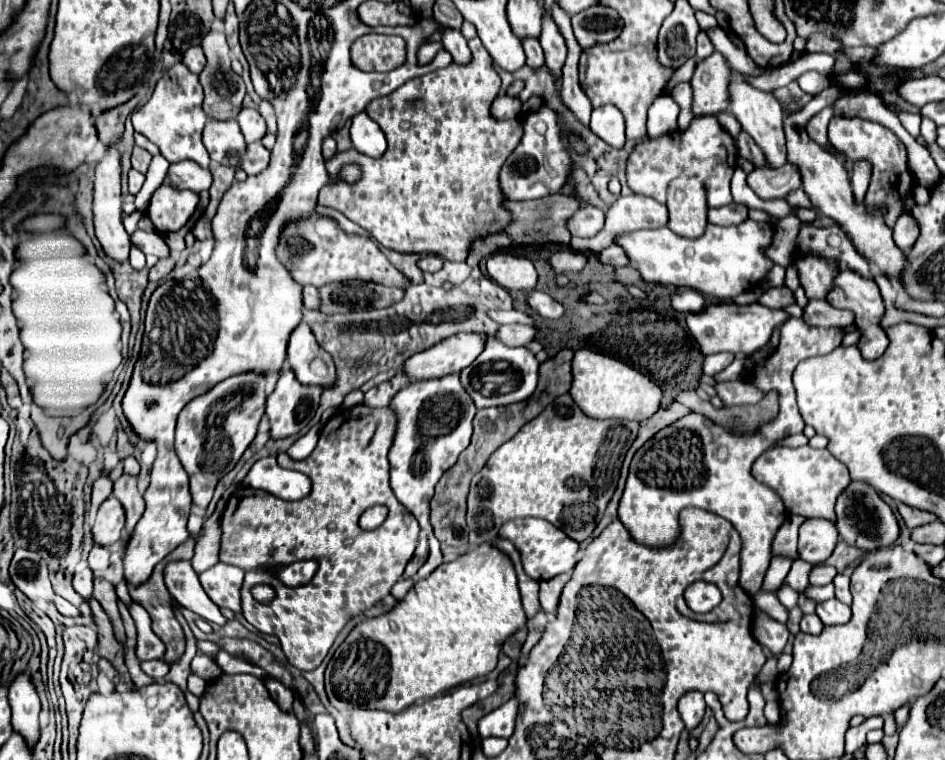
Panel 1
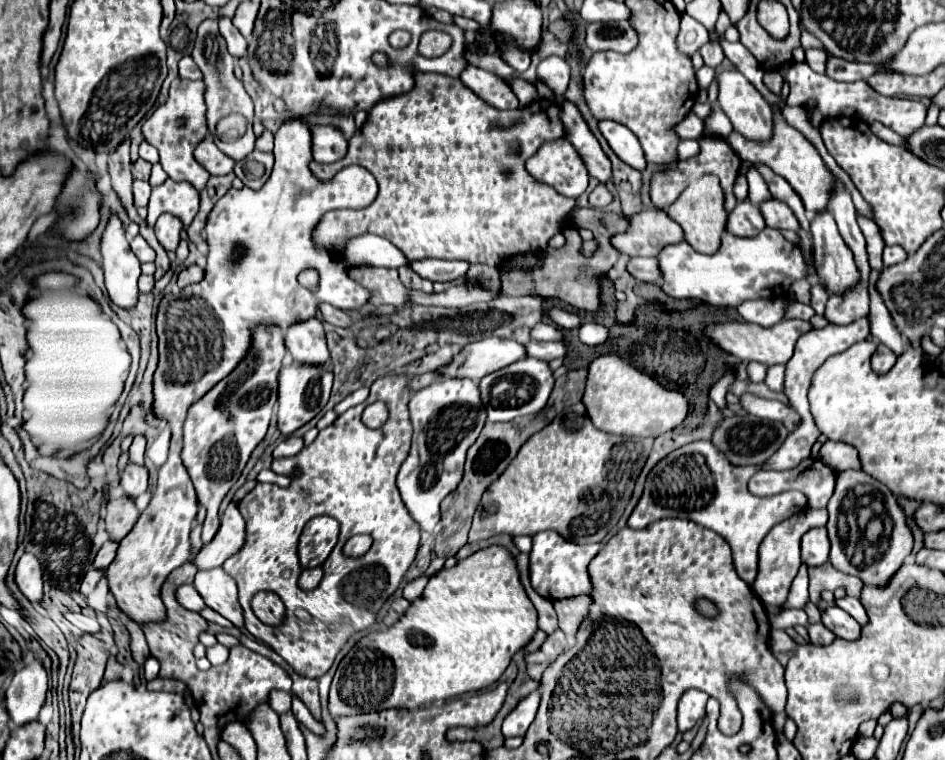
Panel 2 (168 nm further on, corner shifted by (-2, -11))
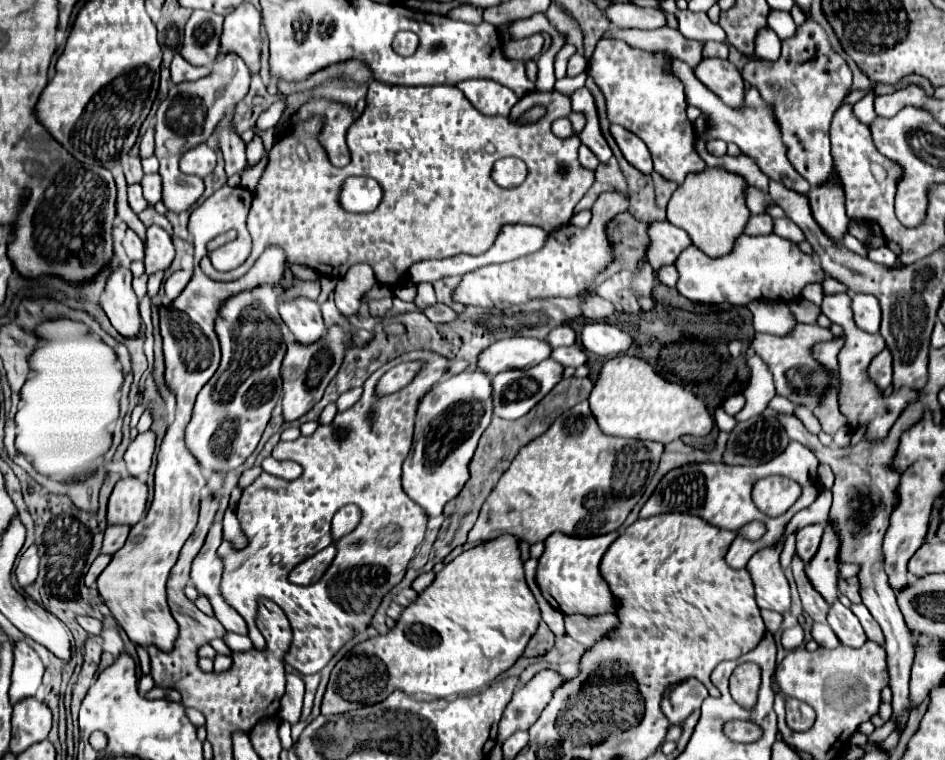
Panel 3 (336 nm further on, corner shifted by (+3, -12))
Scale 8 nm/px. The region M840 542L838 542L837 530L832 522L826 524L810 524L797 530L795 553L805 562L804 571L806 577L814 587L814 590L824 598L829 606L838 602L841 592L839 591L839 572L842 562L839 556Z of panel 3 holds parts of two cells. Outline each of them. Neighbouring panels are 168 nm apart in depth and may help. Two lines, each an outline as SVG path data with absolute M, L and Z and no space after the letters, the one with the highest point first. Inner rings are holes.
M826 522L818 551L812 559L805 562L804 571L814 590L829 606L838 602L841 596L838 589L838 571L842 564L838 557L839 551L840 542L838 542L837 530L834 529L832 522Z
M810 524L797 530L795 553L800 556L802 562L808 562L809 559L816 555L823 532L823 524Z

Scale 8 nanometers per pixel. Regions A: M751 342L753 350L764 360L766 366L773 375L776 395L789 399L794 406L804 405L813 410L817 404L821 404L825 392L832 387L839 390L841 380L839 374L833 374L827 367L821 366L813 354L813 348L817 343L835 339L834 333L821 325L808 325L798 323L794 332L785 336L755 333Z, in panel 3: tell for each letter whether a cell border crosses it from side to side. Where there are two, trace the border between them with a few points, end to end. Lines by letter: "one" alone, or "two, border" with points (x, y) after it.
A: one

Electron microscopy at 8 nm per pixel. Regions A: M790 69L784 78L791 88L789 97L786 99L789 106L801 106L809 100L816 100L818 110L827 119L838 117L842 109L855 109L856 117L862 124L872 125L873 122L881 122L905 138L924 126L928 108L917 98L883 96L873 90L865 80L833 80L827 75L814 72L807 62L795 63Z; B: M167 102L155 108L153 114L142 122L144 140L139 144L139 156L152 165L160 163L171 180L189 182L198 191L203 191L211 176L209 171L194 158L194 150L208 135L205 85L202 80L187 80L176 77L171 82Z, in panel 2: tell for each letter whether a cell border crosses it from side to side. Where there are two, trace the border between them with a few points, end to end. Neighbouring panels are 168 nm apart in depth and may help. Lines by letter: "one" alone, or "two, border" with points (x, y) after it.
A: one
B: two, border (144, 140), (157, 151), (160, 162)

